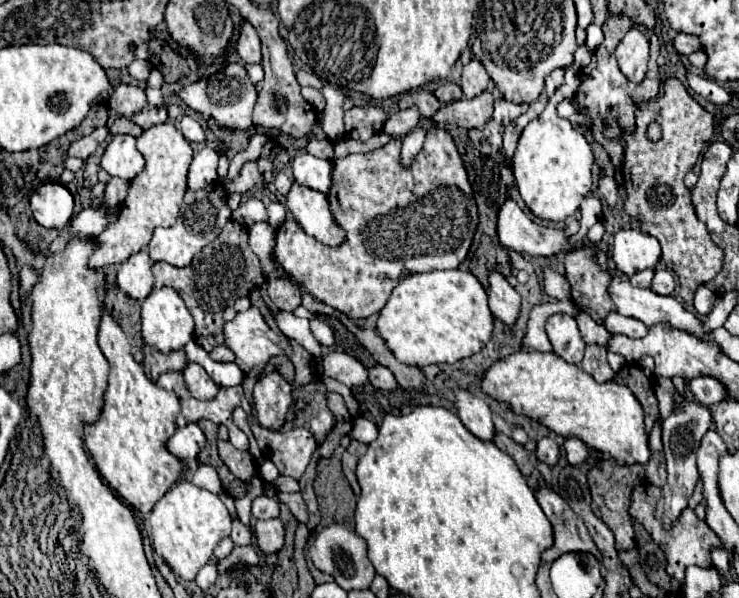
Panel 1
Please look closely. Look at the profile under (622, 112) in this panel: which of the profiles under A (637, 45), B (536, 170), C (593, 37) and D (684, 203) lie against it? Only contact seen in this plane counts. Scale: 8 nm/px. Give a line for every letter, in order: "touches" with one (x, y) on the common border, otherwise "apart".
A: touches (618, 64)
B: touches (578, 75)
C: touches (602, 40)
D: touches (623, 127)

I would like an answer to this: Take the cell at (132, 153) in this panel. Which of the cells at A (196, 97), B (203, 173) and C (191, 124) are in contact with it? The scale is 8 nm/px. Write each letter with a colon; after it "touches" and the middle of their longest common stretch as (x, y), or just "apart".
A: apart
B: apart
C: apart

